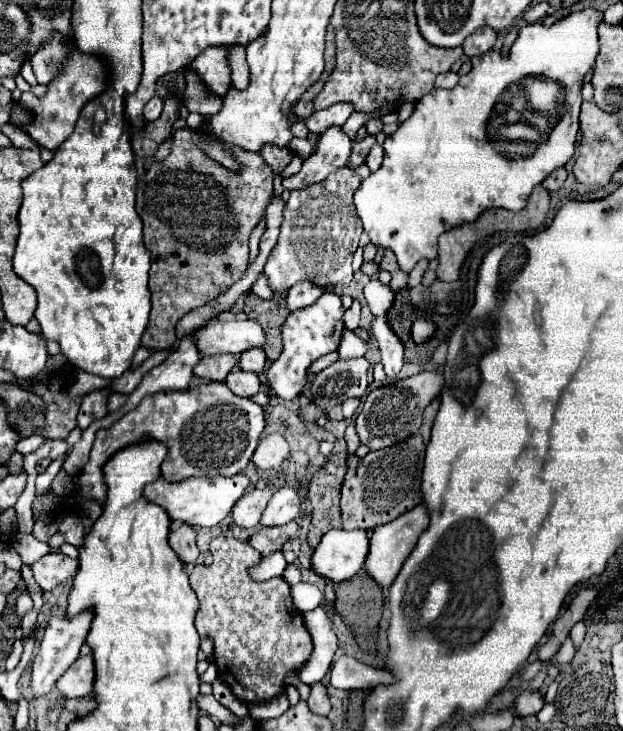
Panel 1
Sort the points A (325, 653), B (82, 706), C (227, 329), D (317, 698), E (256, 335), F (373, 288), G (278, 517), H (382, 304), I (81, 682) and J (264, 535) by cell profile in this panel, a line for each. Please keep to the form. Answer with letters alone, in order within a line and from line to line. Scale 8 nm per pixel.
A
B
C E
D
F H
G
I
J

